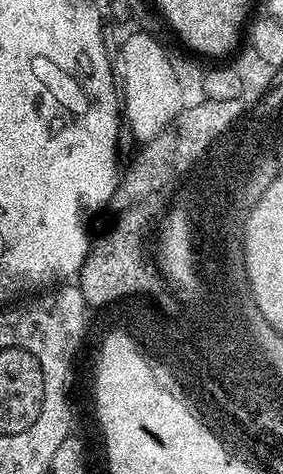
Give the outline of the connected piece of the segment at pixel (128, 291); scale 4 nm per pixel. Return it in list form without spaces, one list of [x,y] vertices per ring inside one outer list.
[[[118,218],[107,237],[94,240],[77,276],[78,289],[88,306],[105,307],[126,297],[144,297],[154,303],[158,312],[169,318],[177,317],[181,303],[165,289],[164,278],[157,276],[149,266],[143,265],[142,229],[125,219]]]

